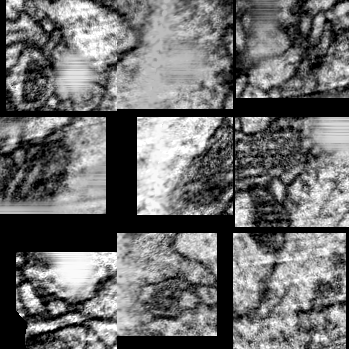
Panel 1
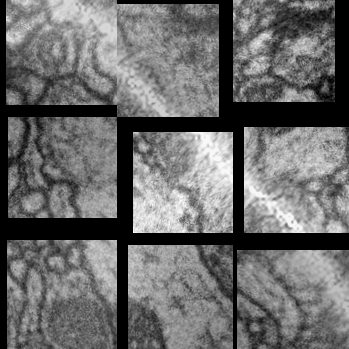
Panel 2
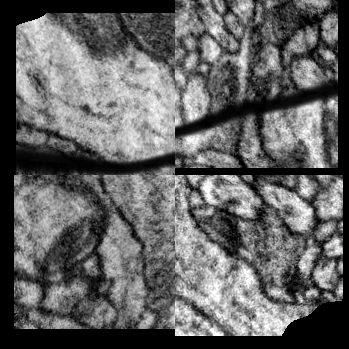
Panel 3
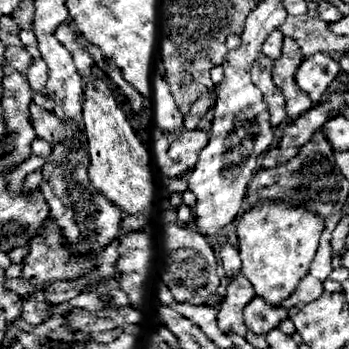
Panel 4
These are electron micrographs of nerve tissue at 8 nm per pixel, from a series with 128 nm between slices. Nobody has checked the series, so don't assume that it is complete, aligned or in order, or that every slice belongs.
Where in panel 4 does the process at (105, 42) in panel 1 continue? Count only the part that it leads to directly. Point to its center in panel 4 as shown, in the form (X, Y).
(278, 239)

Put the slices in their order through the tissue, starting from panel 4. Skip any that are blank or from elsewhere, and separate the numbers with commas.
4, 3, 2, 1

